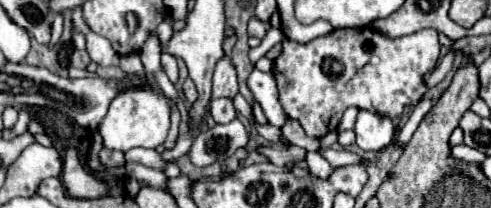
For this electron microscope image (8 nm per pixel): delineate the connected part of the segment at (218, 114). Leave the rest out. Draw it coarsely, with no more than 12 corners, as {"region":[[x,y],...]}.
{"region":[[212,99],[210,113],[216,123],[230,123],[236,109],[230,99]]}

